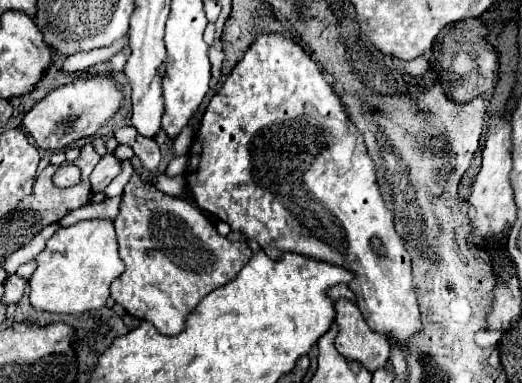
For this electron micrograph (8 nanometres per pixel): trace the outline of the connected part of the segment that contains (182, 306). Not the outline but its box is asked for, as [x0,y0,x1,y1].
[111,174,253,334]

